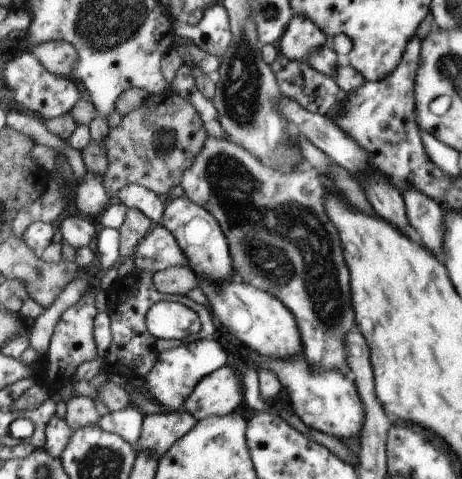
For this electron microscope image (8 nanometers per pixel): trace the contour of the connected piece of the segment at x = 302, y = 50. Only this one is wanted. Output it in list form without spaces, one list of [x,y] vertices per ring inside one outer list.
[[[295,16],[289,20],[281,40],[279,40],[279,52],[281,56],[289,60],[305,62],[305,58],[319,48],[329,46],[329,40],[323,36],[323,32],[305,16]]]

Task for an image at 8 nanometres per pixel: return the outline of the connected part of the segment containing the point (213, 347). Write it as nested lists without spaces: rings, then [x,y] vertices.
[[[213,338],[199,340],[193,344],[181,344],[179,348],[171,348],[157,356],[155,364],[143,378],[145,380],[143,386],[149,390],[153,400],[159,402],[159,406],[163,406],[169,412],[181,412],[185,408],[183,404],[185,404],[187,396],[193,392],[193,388],[199,384],[199,380],[203,380],[207,374],[223,368],[225,360],[227,360],[225,352]]]

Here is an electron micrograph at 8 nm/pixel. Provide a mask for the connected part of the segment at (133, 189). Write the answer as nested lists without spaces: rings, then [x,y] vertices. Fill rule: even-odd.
[[[129,184],[129,186],[121,188],[117,192],[117,200],[121,204],[125,204],[127,208],[135,208],[135,210],[143,212],[153,224],[159,224],[163,208],[165,208],[165,202],[153,190],[147,190],[139,184]]]

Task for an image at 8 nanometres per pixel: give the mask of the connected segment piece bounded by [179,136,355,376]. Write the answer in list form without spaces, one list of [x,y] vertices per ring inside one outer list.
[[[207,136],[203,148],[193,158],[193,164],[181,174],[179,186],[183,188],[185,198],[203,206],[219,222],[229,246],[233,272],[239,280],[273,294],[291,312],[307,362],[319,370],[337,370],[343,376],[349,376],[343,338],[355,328],[355,324],[349,308],[347,270],[341,260],[339,240],[321,210],[321,184],[323,180],[311,170],[281,174],[255,160],[255,156],[251,156],[245,148],[229,142],[227,138]]]

